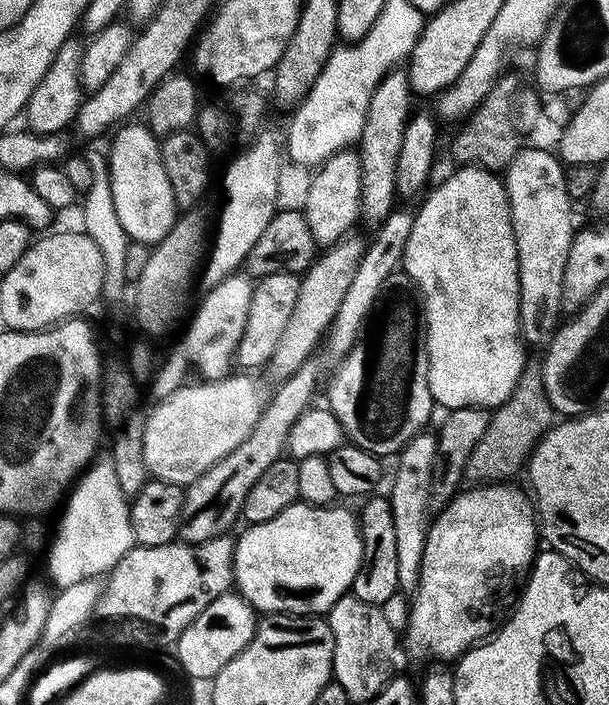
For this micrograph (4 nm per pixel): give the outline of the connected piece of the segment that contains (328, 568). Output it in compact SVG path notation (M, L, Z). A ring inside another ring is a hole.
M297 502L291 504L278 518L270 522L248 524L245 532L235 537L232 579L234 588L257 613L287 614L289 616L319 616L327 614L352 587L364 557L360 537L360 521L355 511L347 512L337 506L317 506Z

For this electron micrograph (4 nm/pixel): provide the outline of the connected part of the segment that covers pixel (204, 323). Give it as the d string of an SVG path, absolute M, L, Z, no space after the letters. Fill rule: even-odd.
M237 270L207 289L195 305L187 321L188 333L185 334L182 344L188 353L191 367L195 371L197 368L205 381L221 380L233 371L234 357L246 330L246 318L250 314L253 287L253 277Z

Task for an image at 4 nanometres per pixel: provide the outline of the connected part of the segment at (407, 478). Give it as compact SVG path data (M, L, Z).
M424 430L412 437L398 453L395 461L396 473L392 476L392 492L387 493L388 501L394 514L394 543L398 545L398 582L400 592L405 594L415 593L418 578L422 570L422 550L426 550L426 534L430 523L428 504L432 500L432 467L436 457L436 436L431 431Z

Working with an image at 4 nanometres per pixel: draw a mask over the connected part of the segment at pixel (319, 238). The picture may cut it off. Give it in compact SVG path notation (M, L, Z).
M355 151L336 152L315 169L311 177L312 185L306 195L302 209L306 222L314 234L317 245L329 246L338 243L353 231L356 220L361 219L360 195L362 194L362 174L360 157Z

